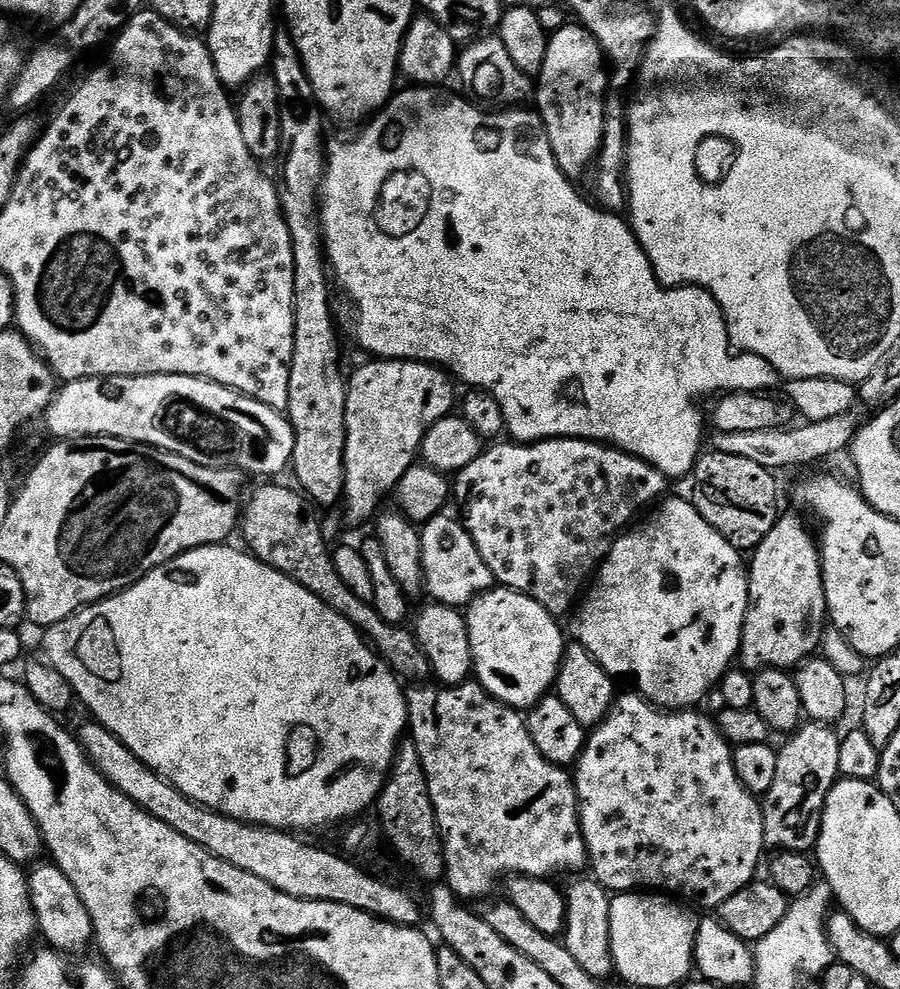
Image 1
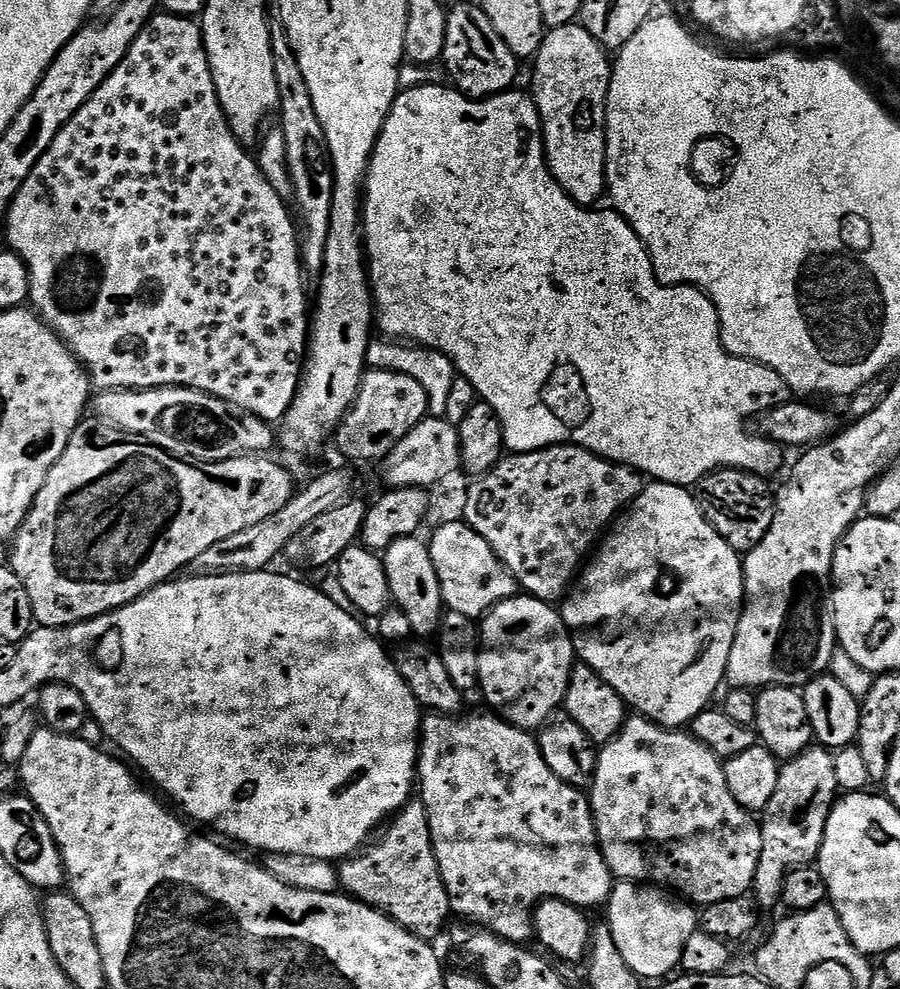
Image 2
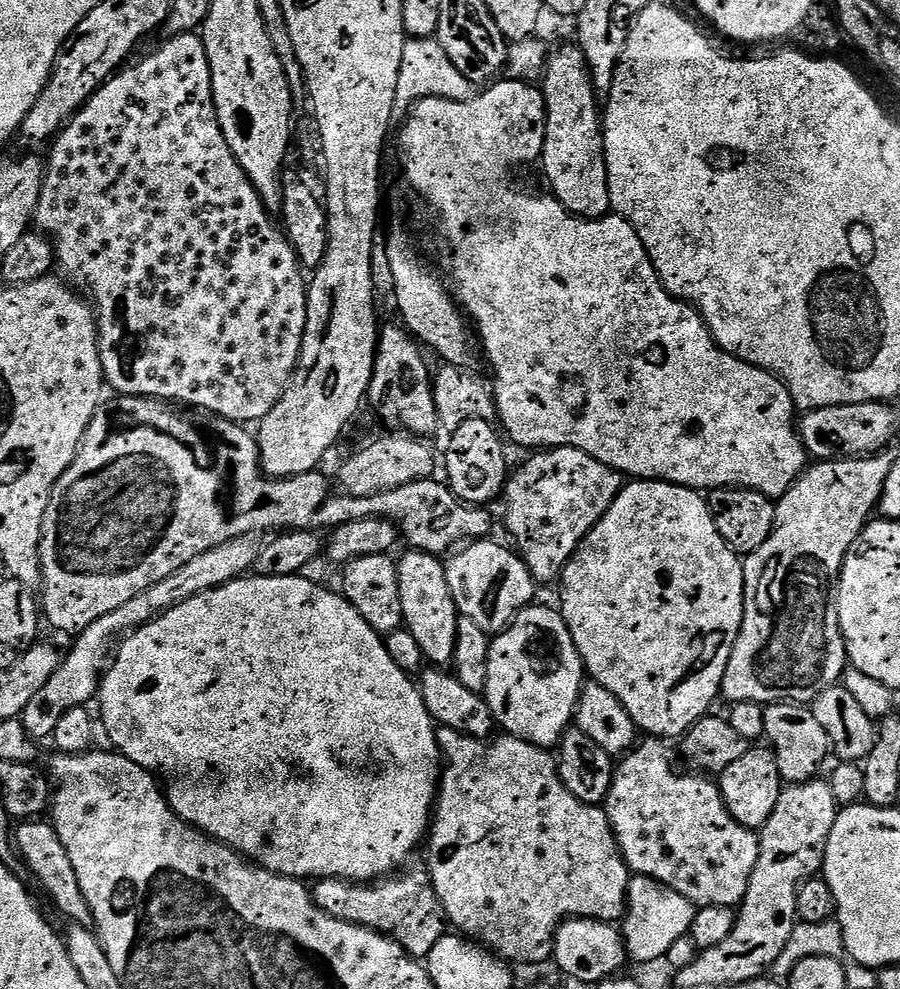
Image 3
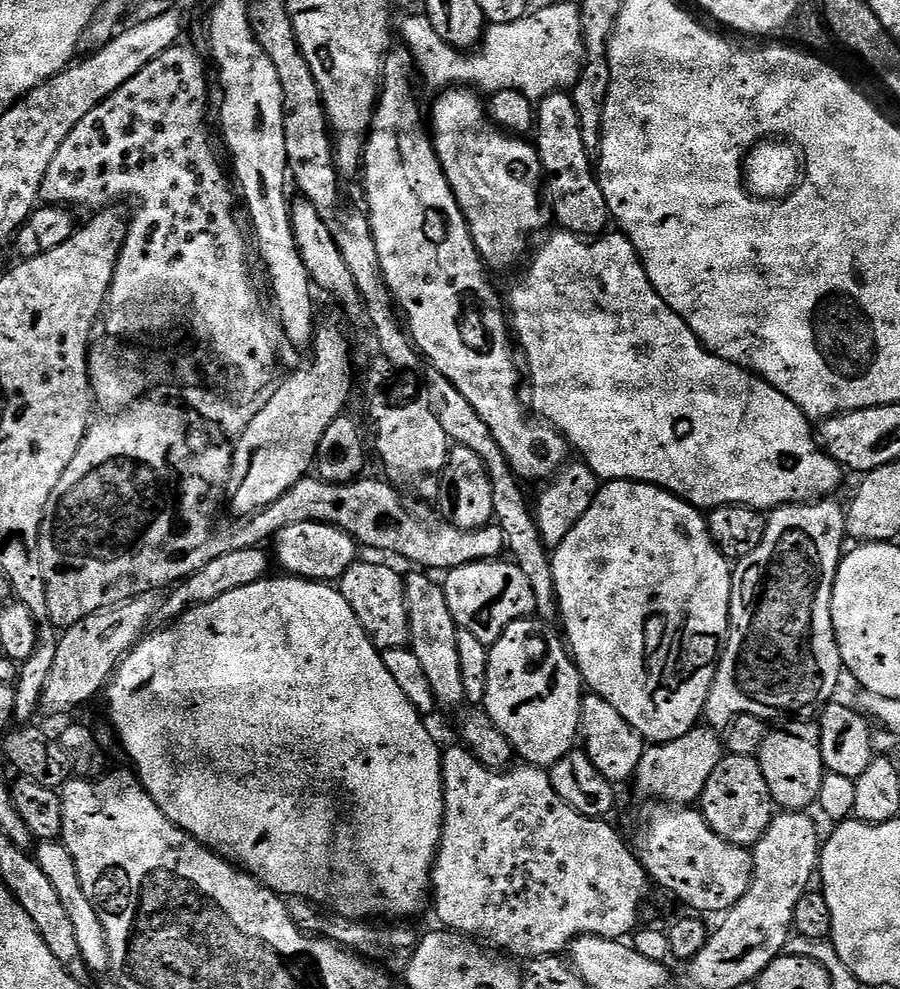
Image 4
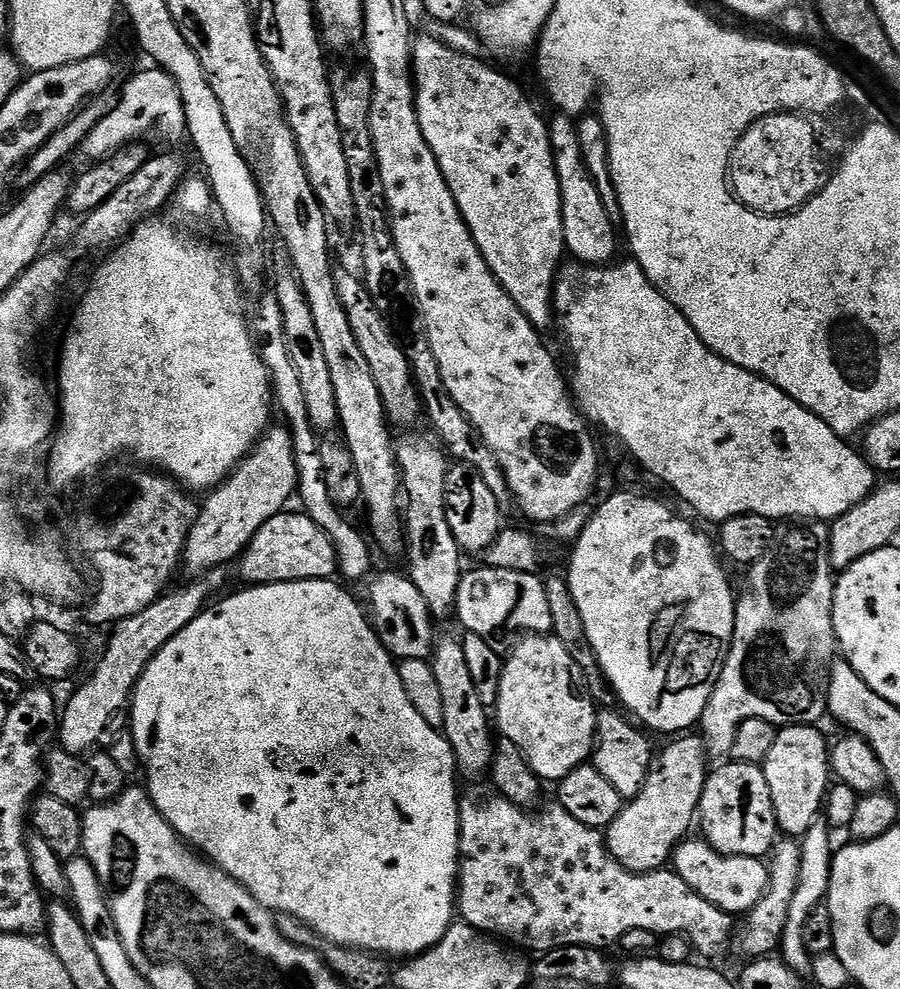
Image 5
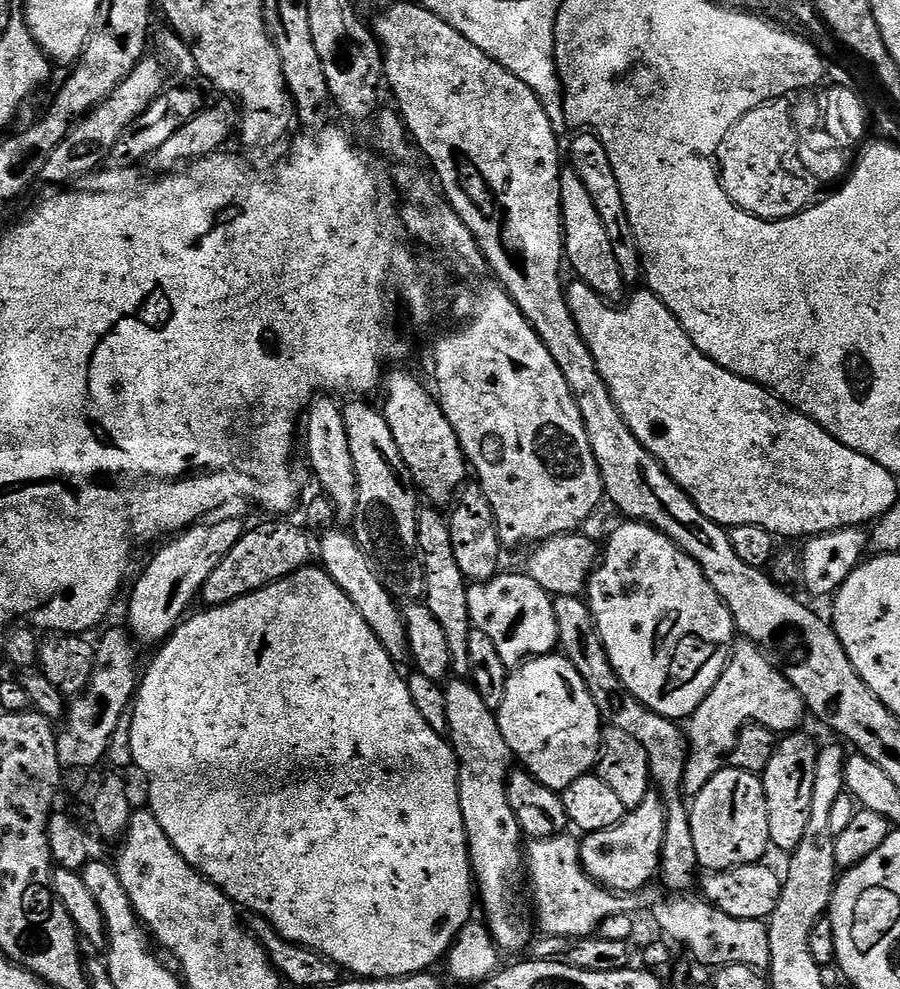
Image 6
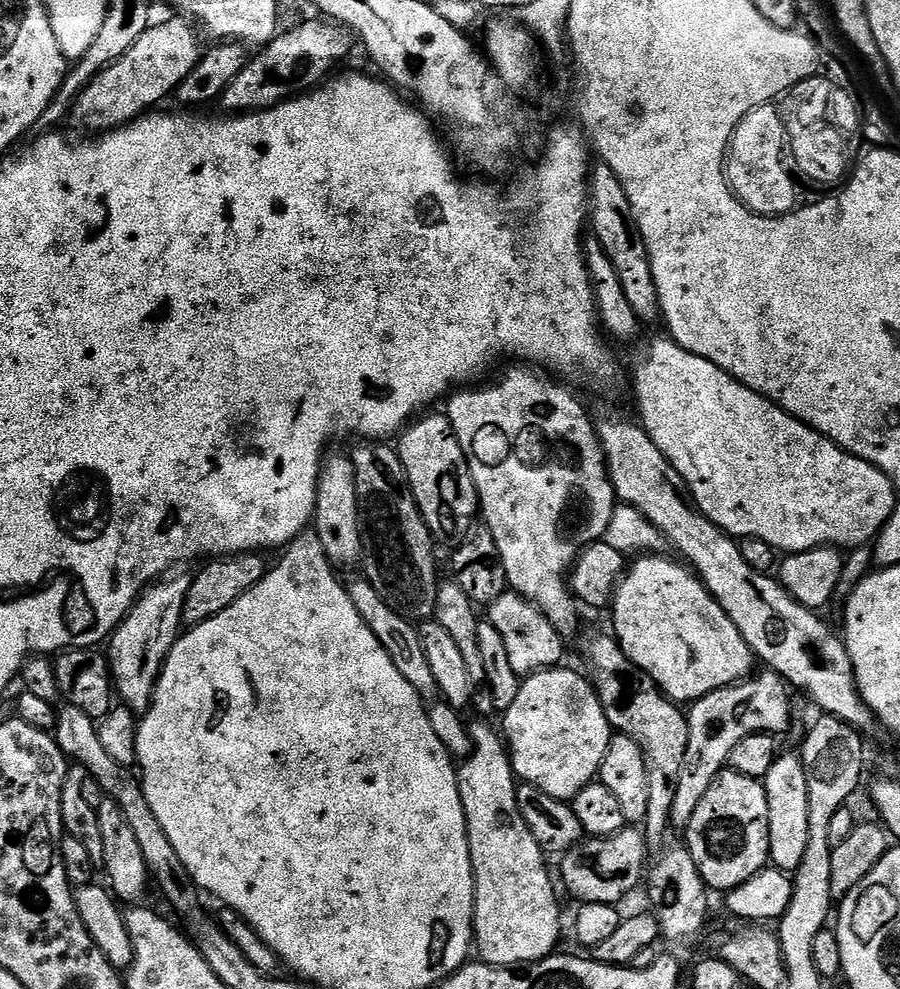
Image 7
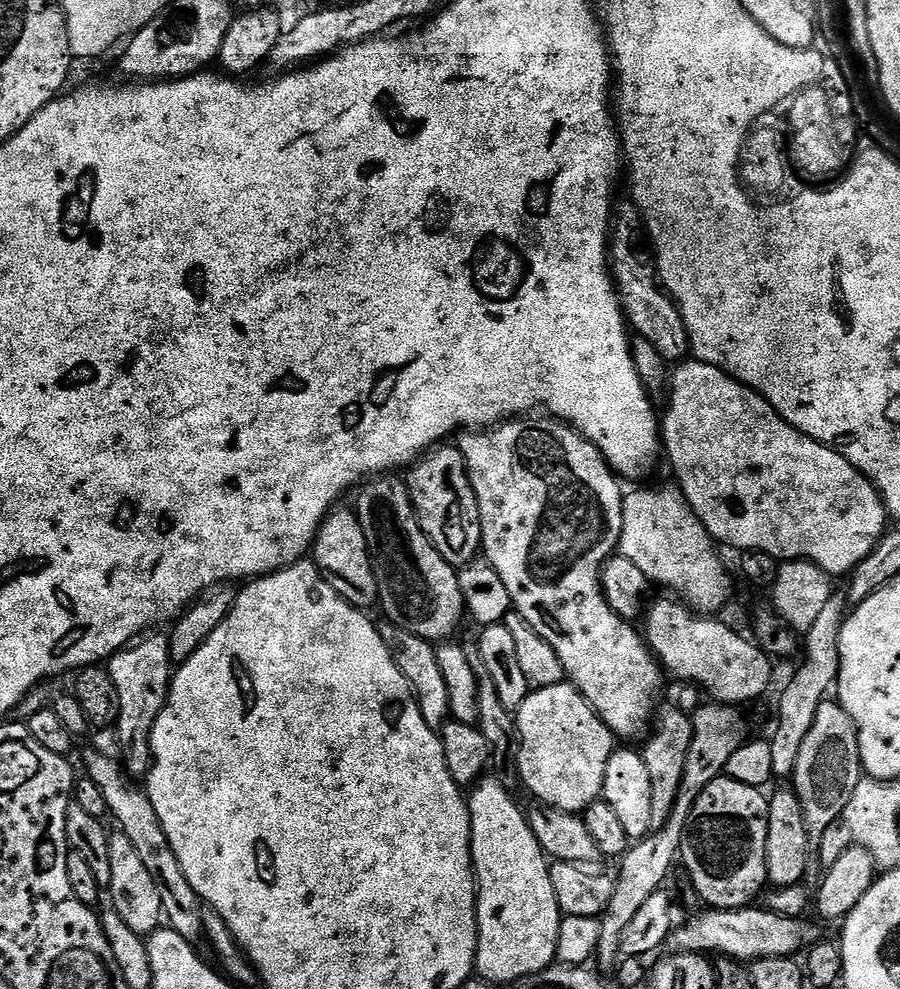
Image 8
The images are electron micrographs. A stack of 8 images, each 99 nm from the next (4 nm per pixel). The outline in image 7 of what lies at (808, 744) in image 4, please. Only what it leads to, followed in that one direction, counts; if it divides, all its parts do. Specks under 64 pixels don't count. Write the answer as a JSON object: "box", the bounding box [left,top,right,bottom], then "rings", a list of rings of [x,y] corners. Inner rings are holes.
{"box":[762,751,810,874],"rings":[[[795,751],[777,755],[774,766],[762,781],[766,790],[766,802],[770,810],[768,825],[770,826],[770,850],[768,858],[771,867],[778,868],[782,872],[795,874],[798,866],[802,866],[802,858],[806,855],[806,842],[810,842],[810,789],[806,786],[806,770],[799,755]]]}

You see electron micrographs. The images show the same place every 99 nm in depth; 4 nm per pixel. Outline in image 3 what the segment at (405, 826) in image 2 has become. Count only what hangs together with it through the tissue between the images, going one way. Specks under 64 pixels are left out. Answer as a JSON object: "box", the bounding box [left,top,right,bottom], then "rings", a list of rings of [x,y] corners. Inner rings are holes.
{"box":[314,871,446,958],"rings":[[[427,871],[389,875],[375,882],[321,879],[314,888],[314,899],[319,908],[334,919],[369,928],[397,940],[410,956],[427,958],[430,950],[446,934],[446,917],[442,902],[434,890]]]}

